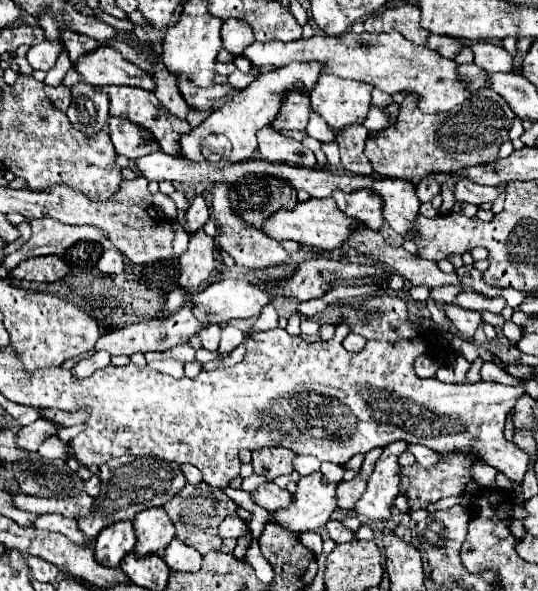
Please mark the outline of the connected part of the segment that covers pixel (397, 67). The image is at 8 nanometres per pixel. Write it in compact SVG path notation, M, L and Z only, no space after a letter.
M346 32L342 36L312 36L310 40L296 42L254 42L244 50L244 56L260 68L276 66L282 68L290 62L320 62L324 64L324 72L336 74L340 78L352 78L366 82L386 94L406 92L418 96L418 108L424 114L438 114L462 104L470 96L470 84L462 82L458 76L458 64L450 58L442 58L428 50L426 46L414 46L402 34L354 34Z

